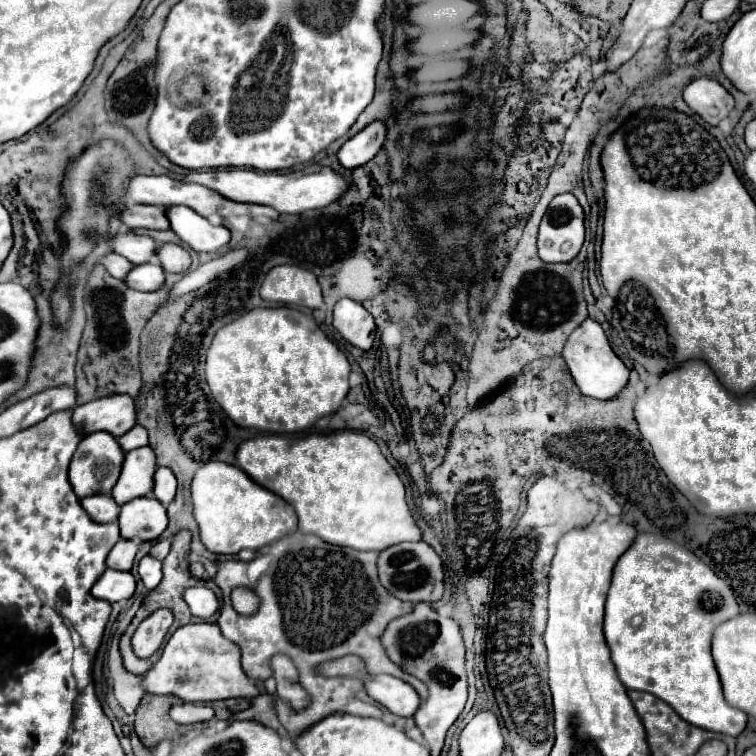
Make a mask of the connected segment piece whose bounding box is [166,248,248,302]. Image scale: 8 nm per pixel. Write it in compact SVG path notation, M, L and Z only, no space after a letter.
M240 248L240 250L230 250L226 252L224 256L220 258L214 258L206 264L200 264L196 270L184 274L168 292L168 298L166 302L174 302L178 300L180 296L208 284L208 280L214 280L220 272L226 272L228 268L234 268L236 264L240 264L240 260L246 260L248 258L248 250L246 248Z

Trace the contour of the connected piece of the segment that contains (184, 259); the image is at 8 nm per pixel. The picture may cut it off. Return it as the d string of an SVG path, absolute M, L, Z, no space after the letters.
M160 244L156 258L166 272L186 272L190 266L190 254L178 244Z

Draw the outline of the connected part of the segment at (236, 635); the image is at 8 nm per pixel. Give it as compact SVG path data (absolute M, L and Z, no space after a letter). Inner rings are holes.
M294 532L270 544L270 566L252 584L248 578L248 564L242 560L216 560L218 572L212 578L220 586L224 602L218 626L222 634L236 642L242 650L242 668L248 678L260 688L272 676L270 660L274 654L286 654L294 662L300 684L312 696L310 708L294 712L276 698L276 712L288 734L296 736L314 722L334 712L348 712L356 716L376 716L376 712L356 712L356 692L362 690L358 678L326 678L316 674L316 668L328 660L342 658L348 654L360 656L366 664L368 674L390 674L408 682L422 702L428 698L424 682L408 676L404 670L392 664L380 644L380 636L388 626L388 620L402 616L412 610L412 604L396 600L390 592L384 592L376 576L376 552L354 550L328 544L318 536L304 536ZM236 586L248 586L260 596L260 610L252 616L240 616L234 612L230 592Z

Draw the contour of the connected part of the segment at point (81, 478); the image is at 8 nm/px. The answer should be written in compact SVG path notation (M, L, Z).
M92 432L92 434L84 436L72 456L70 472L68 472L68 480L70 480L76 496L82 500L82 498L94 496L94 494L110 494L110 490L114 488L114 484L120 476L122 460L124 460L124 452L116 444L114 436L108 436L106 432Z

